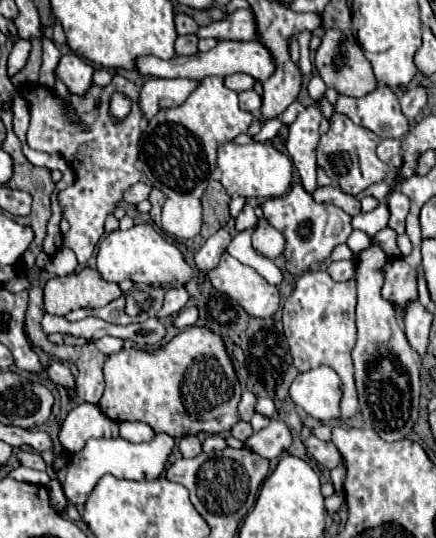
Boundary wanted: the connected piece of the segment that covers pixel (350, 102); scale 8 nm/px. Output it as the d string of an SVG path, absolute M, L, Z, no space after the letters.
M387 85L377 87L361 99L339 95L335 111L347 115L355 125L367 127L381 139L401 139L409 131L409 119L401 113L399 97Z

